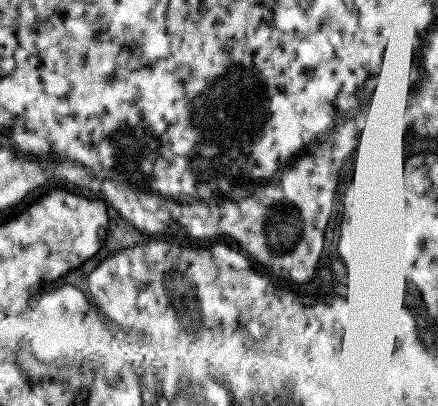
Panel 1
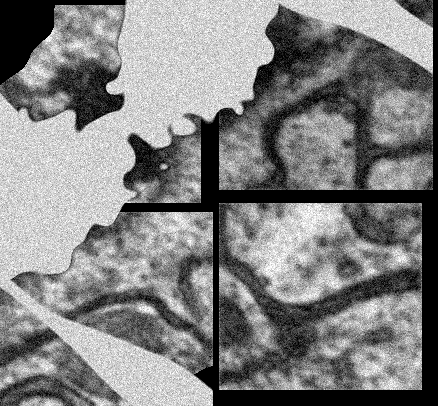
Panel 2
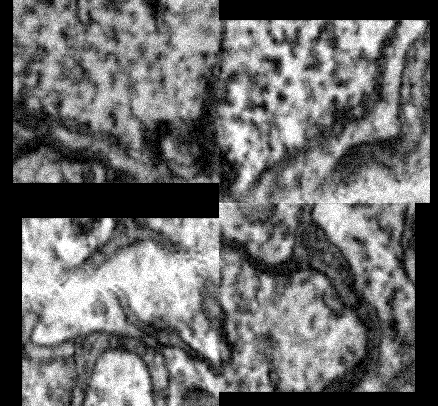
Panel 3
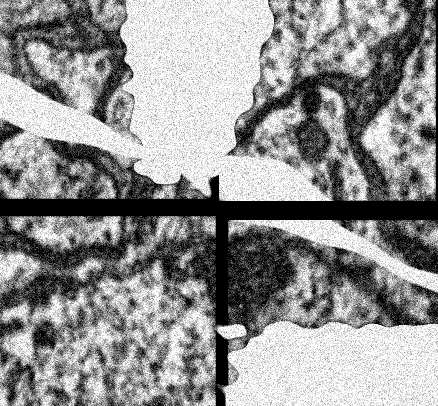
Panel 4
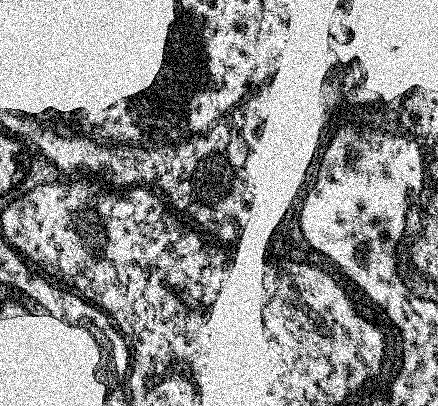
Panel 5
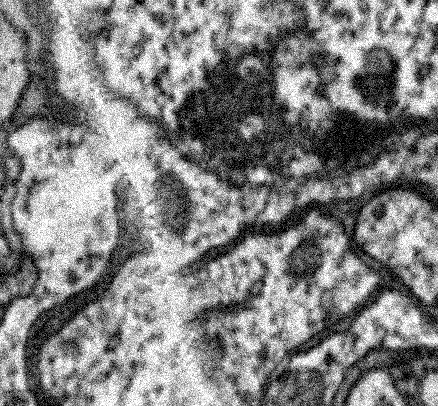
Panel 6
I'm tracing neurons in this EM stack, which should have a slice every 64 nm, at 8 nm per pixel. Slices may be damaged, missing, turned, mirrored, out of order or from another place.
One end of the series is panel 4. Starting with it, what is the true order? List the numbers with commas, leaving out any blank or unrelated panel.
4, 3, 1, 5, 2, 6

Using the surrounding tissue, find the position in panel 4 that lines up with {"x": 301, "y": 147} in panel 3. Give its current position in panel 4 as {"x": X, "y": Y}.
{"x": 356, "y": 296}

